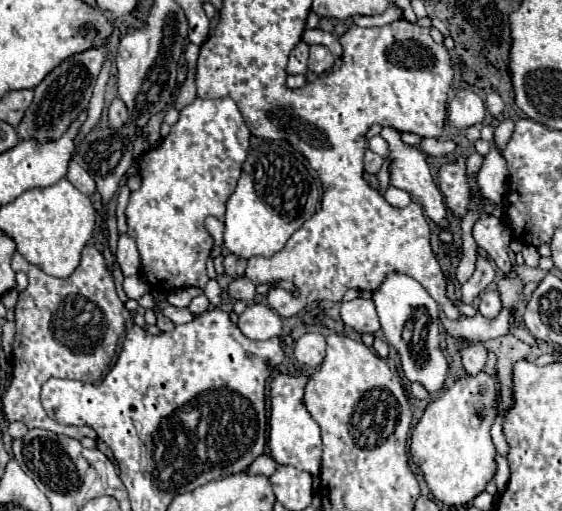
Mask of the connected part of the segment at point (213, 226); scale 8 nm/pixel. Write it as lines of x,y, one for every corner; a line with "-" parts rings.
206,217
206,229
208,229
208,233
212,235
212,239
216,243
216,249
212,251
212,257
216,257
216,255
222,253
222,229
224,229
224,223
220,219
216,219
216,217

